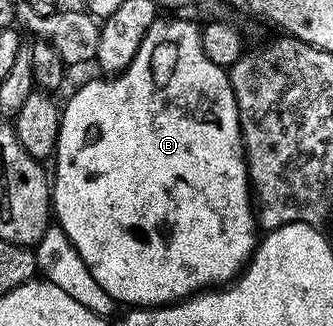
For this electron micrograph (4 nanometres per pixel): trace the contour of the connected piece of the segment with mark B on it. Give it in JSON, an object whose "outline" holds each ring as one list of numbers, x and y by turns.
{"outline":[[160,16,148,28,136,52,136,56,126,70,113,76,97,76,86,82,61,107,62,119,56,148,52,159,52,218,68,236,68,240,80,252,80,260,88,264,88,272,96,276,96,284,114,298,115,303,126,308,149,308,168,306,180,302,191,294,205,292,211,288,221,288,234,281,254,253,256,237,256,206,252,201,250,177,246,171,246,154,242,150,242,133,236,108,236,96,232,92,229,73,223,67,212,64,204,56,202,32,199,23,189,22,182,16]]}

